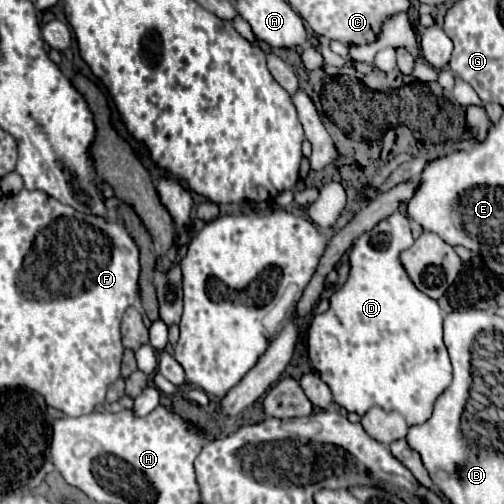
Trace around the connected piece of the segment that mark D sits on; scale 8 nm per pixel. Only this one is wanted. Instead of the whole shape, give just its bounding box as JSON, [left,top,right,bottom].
[308,213,452,427]

